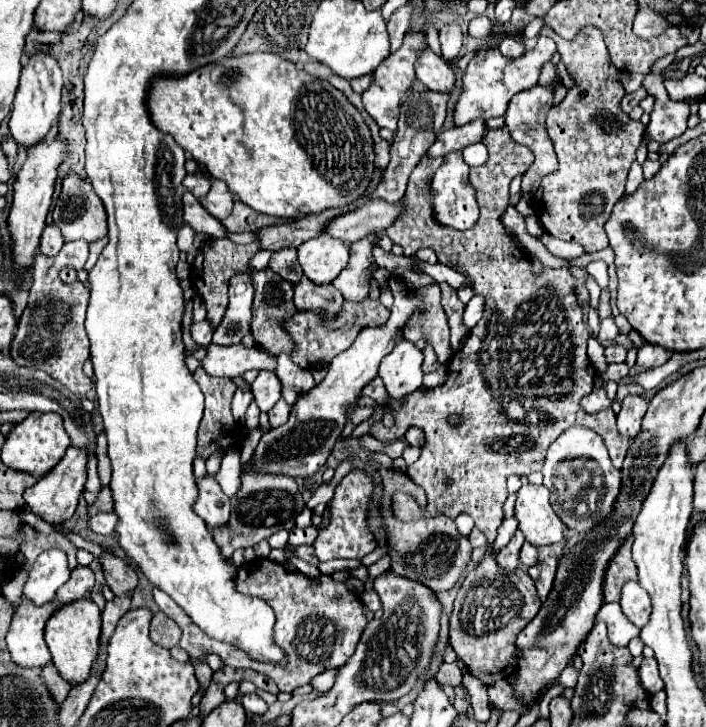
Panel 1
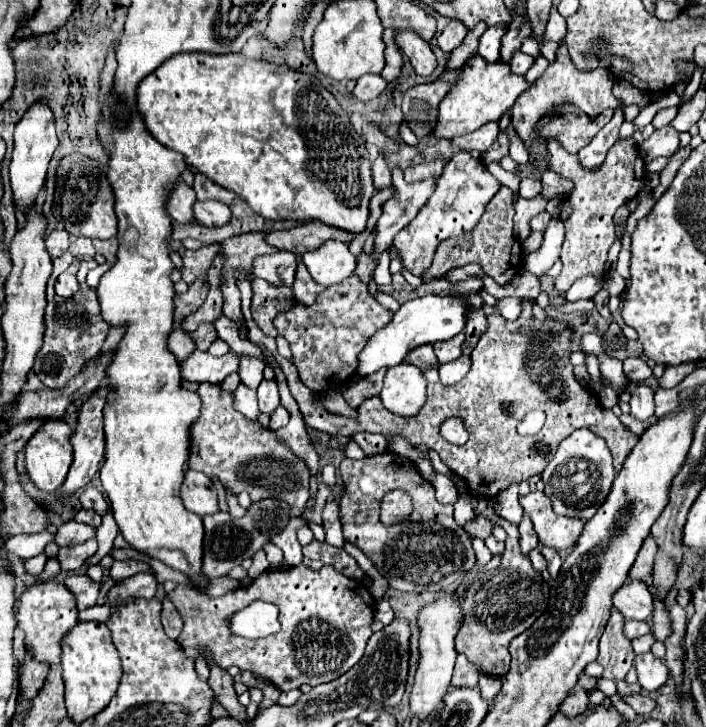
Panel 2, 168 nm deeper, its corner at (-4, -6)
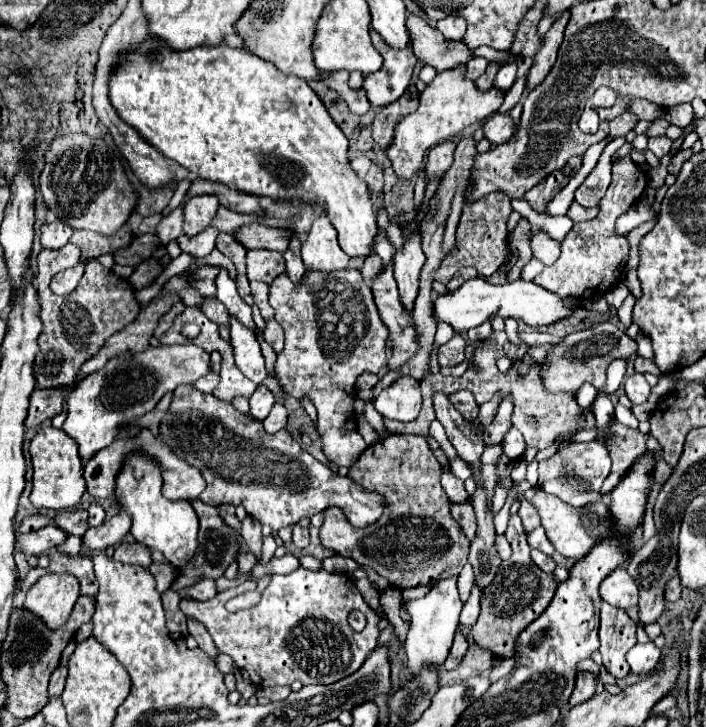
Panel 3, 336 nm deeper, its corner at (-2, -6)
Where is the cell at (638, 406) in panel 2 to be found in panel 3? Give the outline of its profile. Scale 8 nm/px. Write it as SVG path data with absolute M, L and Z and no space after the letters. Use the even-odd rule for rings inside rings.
M631 374L627 380L625 380L625 394L627 398L633 402L633 404L645 404L649 394L651 394L651 386L647 384L647 380L643 378L643 374Z

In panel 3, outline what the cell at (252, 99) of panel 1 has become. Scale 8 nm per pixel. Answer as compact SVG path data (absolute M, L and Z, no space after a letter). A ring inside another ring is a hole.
M147 36L147 40L133 50L131 54L125 54L121 58L121 64L115 72L115 76L109 82L109 92L111 92L111 104L115 106L117 114L131 124L133 128L139 130L139 134L153 144L159 152L163 152L167 158L175 160L177 164L189 168L193 174L197 174L199 178L211 180L211 182L221 182L227 184L239 192L247 192L253 196L267 196L273 200L299 200L311 206L319 206L327 218L331 220L331 224L335 226L337 234L339 234L339 246L351 256L351 258L361 258L369 254L371 242L375 238L375 234L379 232L377 222L375 222L375 208L371 202L371 192L367 188L367 184L355 174L355 170L351 168L351 162L347 158L349 152L349 140L343 134L343 130L333 122L331 114L327 112L325 104L319 100L319 96L315 94L315 90L305 82L299 80L297 76L287 76L283 74L279 68L275 68L275 64L267 62L267 60L259 60L259 56L245 52L245 50L237 50L237 48L229 48L227 44L219 44L219 46L197 46L191 50L181 50L181 52L171 52L163 42L153 42L153 38Z

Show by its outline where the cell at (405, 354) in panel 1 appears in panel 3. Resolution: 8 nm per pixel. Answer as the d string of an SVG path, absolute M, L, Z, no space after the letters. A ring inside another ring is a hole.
M411 376L397 378L391 386L387 386L373 402L377 412L383 418L411 422L419 416L421 410L421 388L419 380Z

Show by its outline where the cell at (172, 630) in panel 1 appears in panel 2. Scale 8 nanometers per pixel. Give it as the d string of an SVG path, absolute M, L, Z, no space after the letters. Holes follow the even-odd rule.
M163 598L163 618L161 618L161 622L163 622L163 628L165 628L165 632L169 634L171 640L175 640L183 630L181 614L177 612L177 608L167 598Z

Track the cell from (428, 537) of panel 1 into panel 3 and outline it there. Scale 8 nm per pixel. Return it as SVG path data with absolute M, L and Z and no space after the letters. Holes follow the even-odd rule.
M391 434L385 440L375 442L355 460L355 464L351 464L347 476L351 476L351 480L355 480L361 488L367 488L367 492L379 492L379 496L383 496L385 500L385 510L375 524L369 524L369 528L353 528L347 516L343 516L341 508L327 508L325 522L321 526L321 544L325 548L341 556L349 556L359 564L371 566L375 572L387 578L393 588L399 590L425 586L467 560L471 540L465 536L465 532L449 512L449 498L439 484L441 464L433 456L423 436Z

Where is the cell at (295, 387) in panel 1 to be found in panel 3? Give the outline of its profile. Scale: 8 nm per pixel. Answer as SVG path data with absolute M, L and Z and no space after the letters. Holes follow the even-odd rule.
M269 320L267 322L267 328L263 332L263 338L267 344L273 346L273 350L279 354L283 350L283 328L275 322L275 320Z

